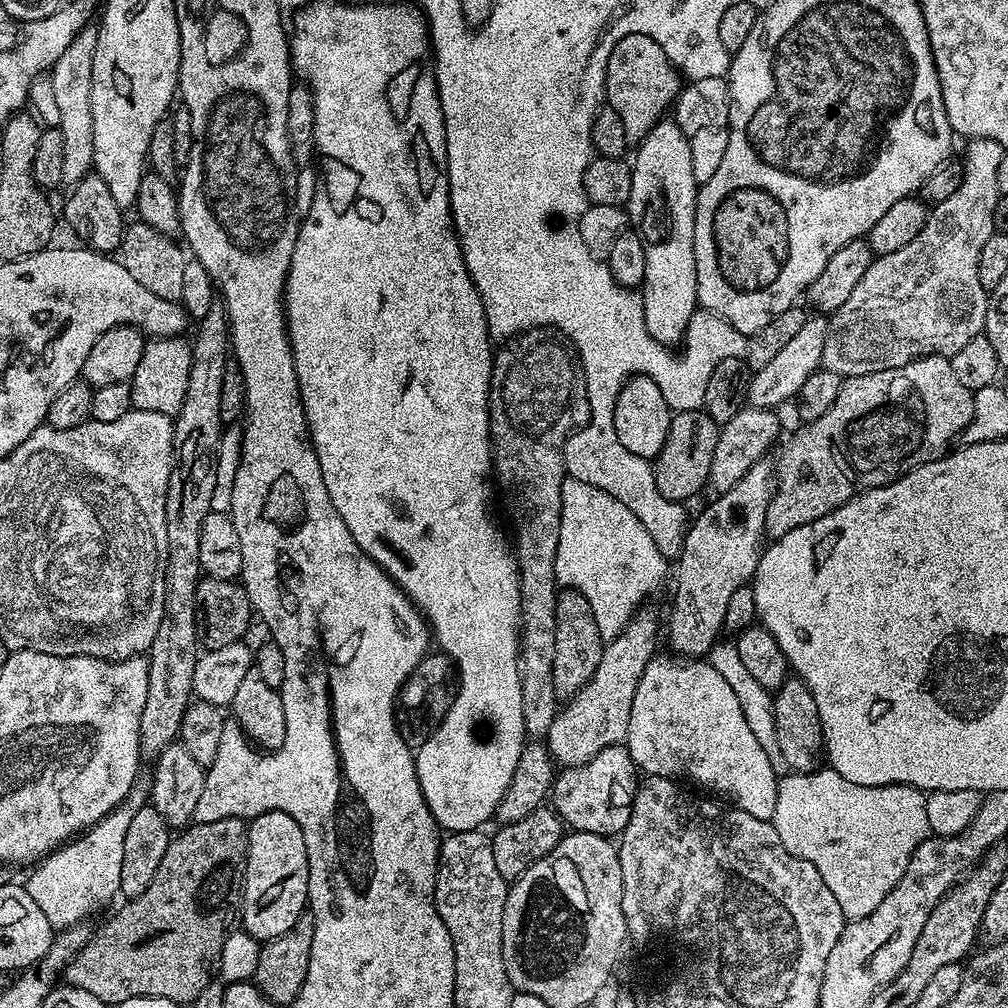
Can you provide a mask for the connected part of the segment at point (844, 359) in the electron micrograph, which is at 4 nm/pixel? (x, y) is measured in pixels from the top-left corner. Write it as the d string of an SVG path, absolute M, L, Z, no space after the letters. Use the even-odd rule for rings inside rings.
M972 138L967 141L967 144L968 149L965 150L964 157L962 157L964 173L958 190L954 190L954 194L950 194L950 198L946 198L946 202L931 205L926 218L926 226L922 226L922 234L918 234L918 238L914 238L914 242L902 246L902 250L894 250L894 254L876 256L870 270L866 270L866 274L862 274L858 286L854 286L850 298L846 298L846 303L837 312L831 313L828 320L826 346L822 346L822 358L820 359L822 367L826 370L834 370L834 374L838 374L841 378L847 378L849 376L865 376L871 372L881 372L891 368L901 368L911 360L918 360L922 356L951 358L955 352L962 350L962 346L966 346L966 342L970 342L970 338L983 333L990 292L989 289L982 286L982 282L978 282L978 254L982 254L982 245L986 243L986 238L990 238L992 233L997 231L996 207L1001 198L998 190L998 165L1002 163L1002 154L1006 149L997 140Z

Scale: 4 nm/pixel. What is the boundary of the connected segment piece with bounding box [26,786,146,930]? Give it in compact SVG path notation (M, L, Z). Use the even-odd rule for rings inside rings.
M133 786L120 807L71 842L49 851L39 861L41 864L29 874L26 887L30 898L34 898L34 902L41 907L42 914L46 914L46 922L50 922L53 929L63 930L87 921L87 916L95 908L102 907L112 895L115 897L119 893L126 829L130 827L130 818L134 818L137 809L145 807L145 804L145 797L144 800L140 797L140 788Z

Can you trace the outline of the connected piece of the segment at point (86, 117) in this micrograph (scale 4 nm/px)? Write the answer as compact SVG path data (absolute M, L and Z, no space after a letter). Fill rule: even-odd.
M89 26L76 35L69 49L58 58L50 79L55 101L59 107L58 127L65 143L64 184L71 186L93 171L92 159L98 156L98 138L94 134L94 110L90 90L94 90L94 46L98 46L96 28Z

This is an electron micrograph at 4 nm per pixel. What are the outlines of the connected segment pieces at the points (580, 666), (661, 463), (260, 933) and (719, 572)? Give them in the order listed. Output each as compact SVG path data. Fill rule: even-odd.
M564 590L556 598L556 629L554 630L554 690L561 701L578 695L590 682L598 662L602 662L606 641L598 634L598 622L590 610L590 602L580 592Z
M698 408L673 415L666 442L654 461L658 490L666 499L688 502L691 496L698 495L706 488L710 461L714 459L714 446L718 446L720 429L721 425L716 424L708 412Z
M267 812L248 824L248 857L244 863L243 931L255 940L277 940L295 929L308 903L308 859L302 830L285 812Z
M765 458L754 462L741 480L730 490L719 493L716 501L689 523L684 534L684 545L680 547L676 568L676 597L672 600L672 617L668 620L668 640L672 643L671 651L687 654L692 658L704 658L712 647L721 639L720 632L725 631L726 605L730 603L734 590L745 587L755 577L760 554L766 544L764 523L766 510L776 493L776 473L771 459Z

